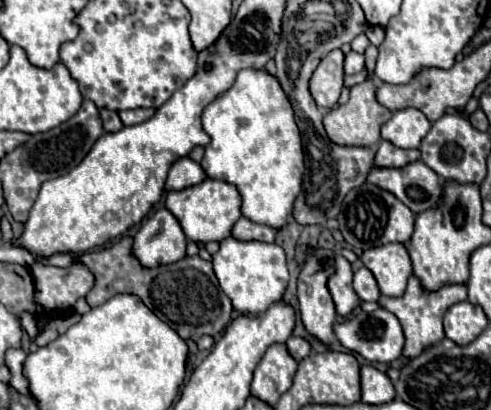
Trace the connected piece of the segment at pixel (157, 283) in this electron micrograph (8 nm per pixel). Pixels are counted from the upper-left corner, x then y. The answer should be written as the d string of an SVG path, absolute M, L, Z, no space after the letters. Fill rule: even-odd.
M124 236L112 248L100 252L88 252L80 256L80 262L90 268L96 276L94 288L88 292L86 302L94 308L110 300L114 294L136 294L142 296L142 302L166 324L170 324L184 340L198 340L204 334L216 336L230 322L232 302L218 286L212 264L200 256L186 256L170 266L144 268L132 252L134 238Z

